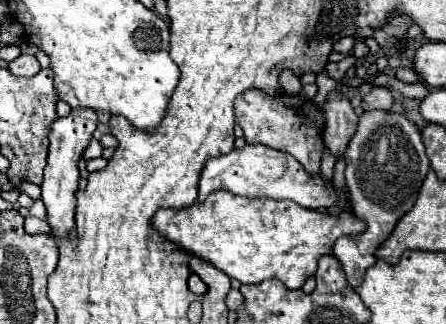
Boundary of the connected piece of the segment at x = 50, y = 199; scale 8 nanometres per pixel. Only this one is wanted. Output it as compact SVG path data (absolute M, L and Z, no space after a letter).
M82 109L70 111L66 117L58 117L50 125L48 135L48 163L44 167L44 183L42 183L42 201L48 209L48 221L52 225L52 233L56 239L70 233L74 237L74 205L76 205L76 189L78 189L78 159L82 157L84 149L88 147L92 133L96 129L96 111Z

